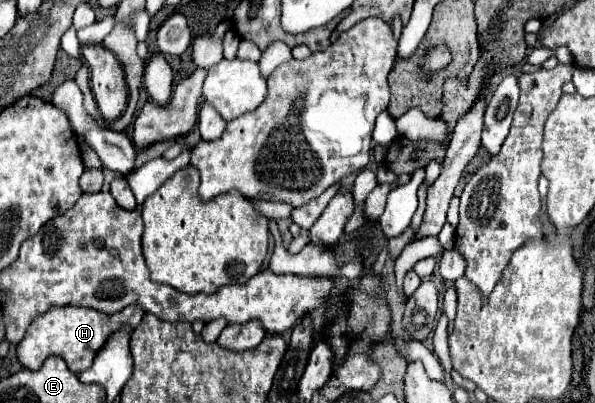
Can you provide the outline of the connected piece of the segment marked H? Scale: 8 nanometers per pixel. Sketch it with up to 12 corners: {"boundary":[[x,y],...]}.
{"boundary":[[54,306],[18,344],[24,368],[60,356],[78,374],[108,338],[142,320],[138,306],[106,316]]}

